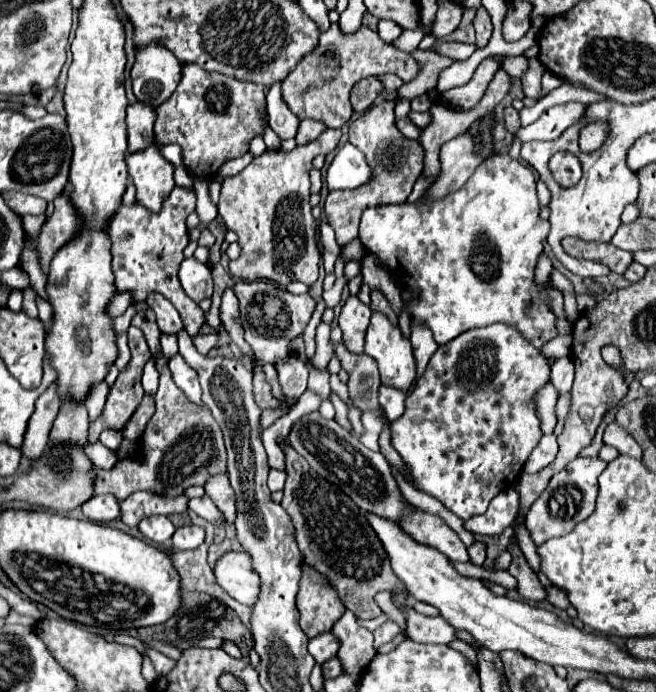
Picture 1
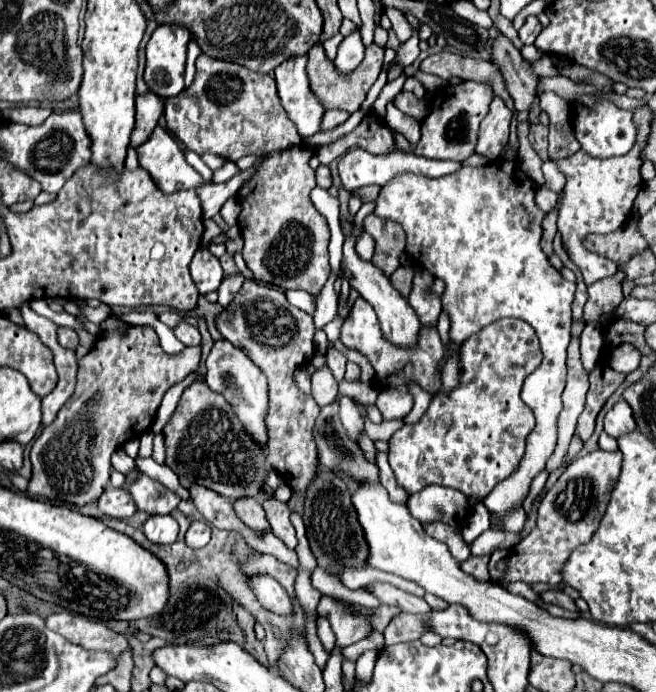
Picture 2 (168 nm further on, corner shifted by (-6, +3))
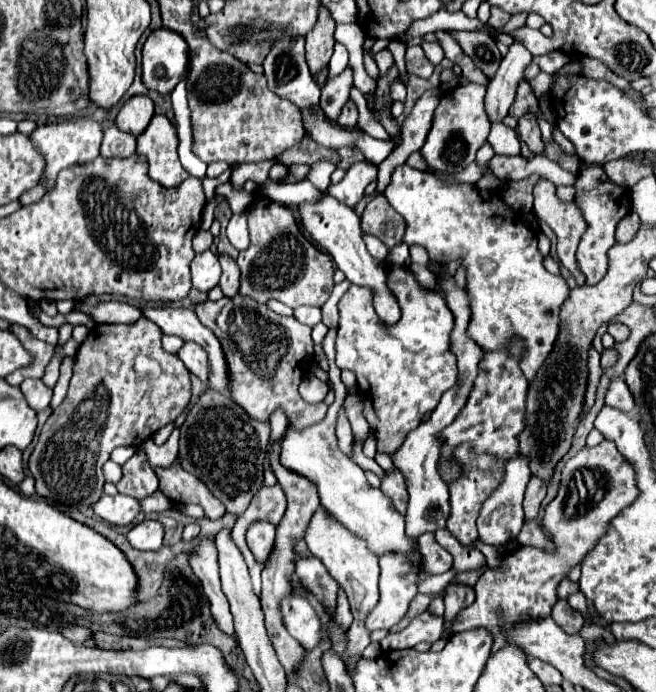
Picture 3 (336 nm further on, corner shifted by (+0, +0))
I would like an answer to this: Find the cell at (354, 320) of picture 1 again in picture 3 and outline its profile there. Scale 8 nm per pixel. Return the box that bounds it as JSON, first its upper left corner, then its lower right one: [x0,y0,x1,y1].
[335,266,457,454]

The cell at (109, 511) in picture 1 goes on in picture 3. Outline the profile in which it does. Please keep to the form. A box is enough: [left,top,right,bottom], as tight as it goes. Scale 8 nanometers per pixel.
[93,494,139,526]

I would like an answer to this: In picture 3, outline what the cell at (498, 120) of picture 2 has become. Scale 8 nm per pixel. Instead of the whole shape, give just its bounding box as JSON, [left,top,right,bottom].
[485,42,531,122]

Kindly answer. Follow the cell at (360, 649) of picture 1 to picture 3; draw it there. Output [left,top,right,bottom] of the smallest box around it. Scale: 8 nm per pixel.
[231,486,285,598]

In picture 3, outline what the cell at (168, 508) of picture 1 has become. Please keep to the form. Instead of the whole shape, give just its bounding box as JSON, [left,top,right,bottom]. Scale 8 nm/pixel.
[117,448,159,500]

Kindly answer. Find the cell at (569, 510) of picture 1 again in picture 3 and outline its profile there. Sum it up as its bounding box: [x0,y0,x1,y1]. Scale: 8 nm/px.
[379,440,637,652]

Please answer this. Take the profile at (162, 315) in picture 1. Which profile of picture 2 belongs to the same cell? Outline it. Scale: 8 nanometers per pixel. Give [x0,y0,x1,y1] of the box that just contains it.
[175,323,201,347]

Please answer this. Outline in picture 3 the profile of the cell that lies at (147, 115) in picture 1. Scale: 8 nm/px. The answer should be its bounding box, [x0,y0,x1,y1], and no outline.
[115,96,153,136]

